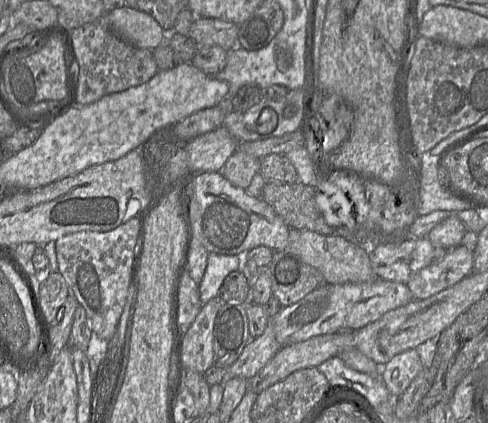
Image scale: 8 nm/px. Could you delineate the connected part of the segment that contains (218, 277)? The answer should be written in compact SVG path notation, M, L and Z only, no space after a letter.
M210 253L205 274L199 284L200 300L203 304L219 296L224 279L241 267L238 255L221 255Z

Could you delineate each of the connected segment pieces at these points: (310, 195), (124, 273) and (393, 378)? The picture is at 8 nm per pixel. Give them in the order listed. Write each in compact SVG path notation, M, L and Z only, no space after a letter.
M266 182L261 197L292 230L307 230L333 235L316 201L315 187L301 182L294 184Z
M135 217L111 231L81 231L56 241L59 272L83 307L94 335L104 340L110 340L115 334L127 302L142 250L142 233L142 221Z
M409 349L395 355L382 366L381 379L394 398L408 388L415 377L424 370L416 349Z

